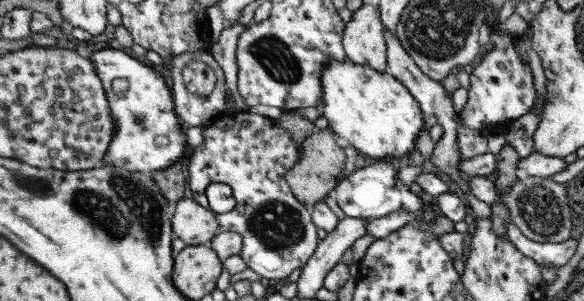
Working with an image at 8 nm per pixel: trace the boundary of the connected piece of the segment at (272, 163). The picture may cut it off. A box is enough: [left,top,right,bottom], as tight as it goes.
[185,109,319,280]

